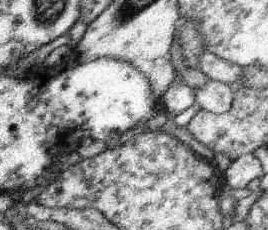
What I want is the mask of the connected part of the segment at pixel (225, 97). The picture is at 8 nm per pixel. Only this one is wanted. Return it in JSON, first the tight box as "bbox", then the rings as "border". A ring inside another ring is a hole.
{"bbox":[194,80,235,114],"border":[[[208,80],[202,87],[194,88],[194,93],[195,105],[215,114],[230,110],[235,98],[233,87],[216,80]]]}

